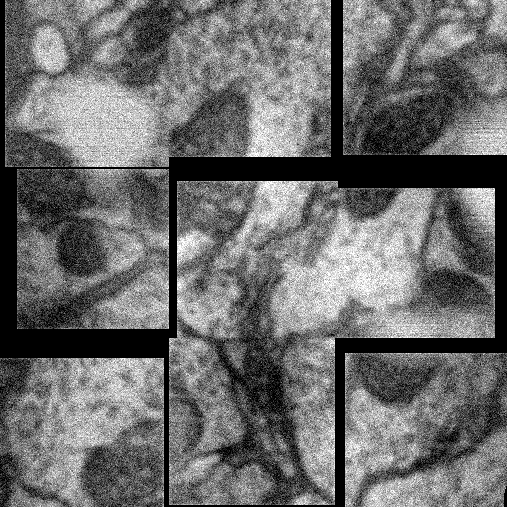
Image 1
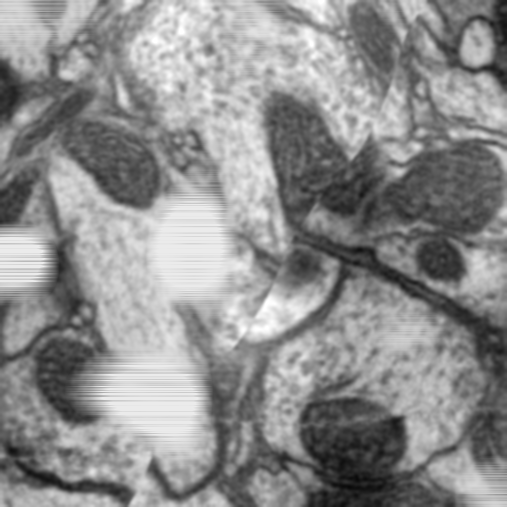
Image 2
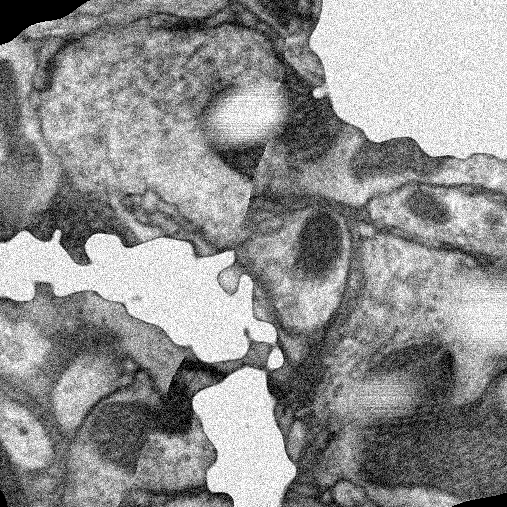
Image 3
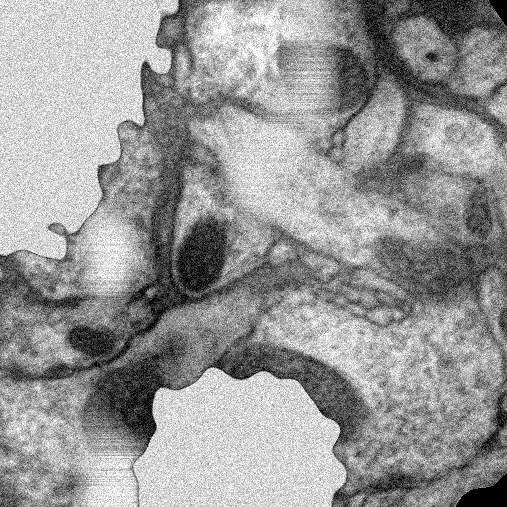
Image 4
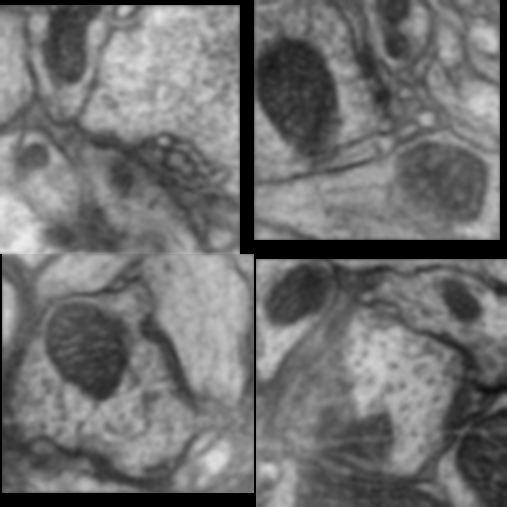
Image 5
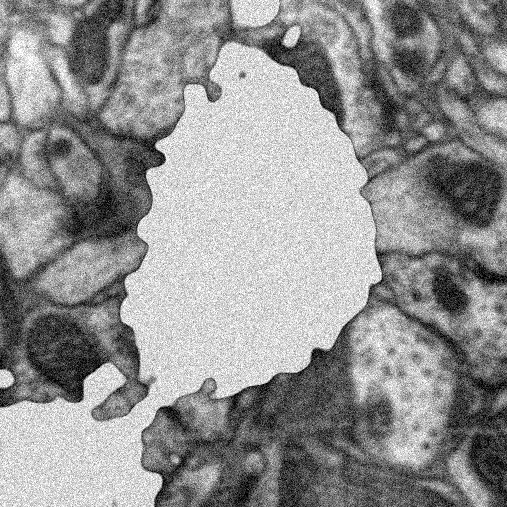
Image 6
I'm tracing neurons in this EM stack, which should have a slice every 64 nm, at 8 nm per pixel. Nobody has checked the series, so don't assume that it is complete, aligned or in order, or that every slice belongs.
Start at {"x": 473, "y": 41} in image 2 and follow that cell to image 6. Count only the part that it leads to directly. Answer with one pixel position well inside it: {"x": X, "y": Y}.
{"x": 506, "y": 59}

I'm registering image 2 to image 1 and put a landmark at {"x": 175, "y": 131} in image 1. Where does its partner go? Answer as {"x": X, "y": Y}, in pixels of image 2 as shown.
{"x": 341, "y": 148}

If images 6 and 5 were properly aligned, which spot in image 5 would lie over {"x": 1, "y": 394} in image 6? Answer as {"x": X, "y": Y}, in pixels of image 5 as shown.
{"x": 14, "y": 395}

